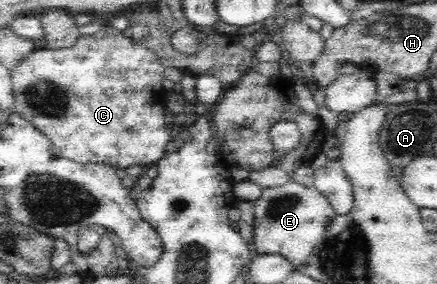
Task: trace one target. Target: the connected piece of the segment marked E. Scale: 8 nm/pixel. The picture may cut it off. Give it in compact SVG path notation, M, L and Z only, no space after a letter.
M290 180L281 188L263 189L263 193L252 207L252 242L258 254L283 255L296 268L310 255L315 243L323 238L328 224L336 218L325 196L317 192L314 186L309 188L295 180Z

